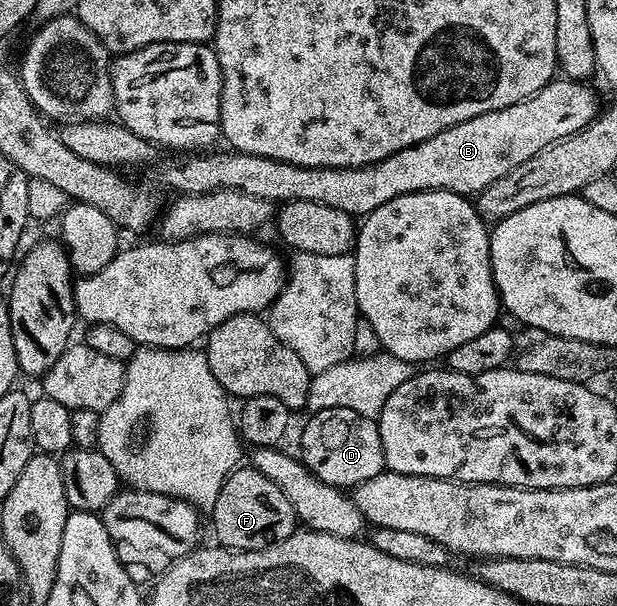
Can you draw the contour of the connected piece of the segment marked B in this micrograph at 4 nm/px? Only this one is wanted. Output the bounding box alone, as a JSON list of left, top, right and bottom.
[162,77,598,216]

